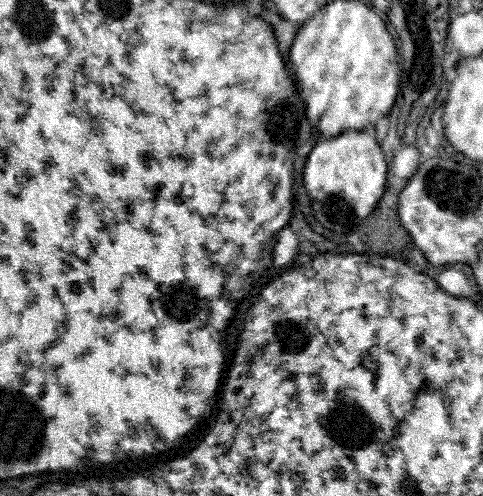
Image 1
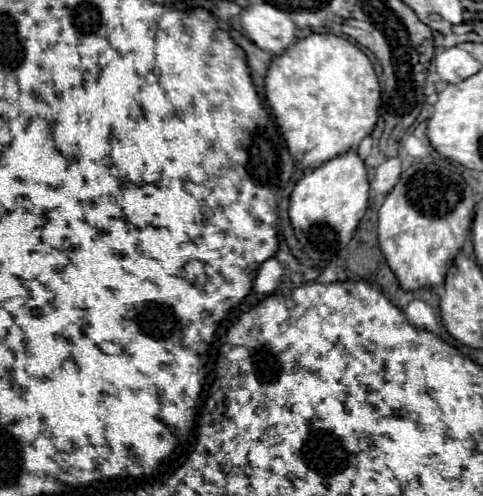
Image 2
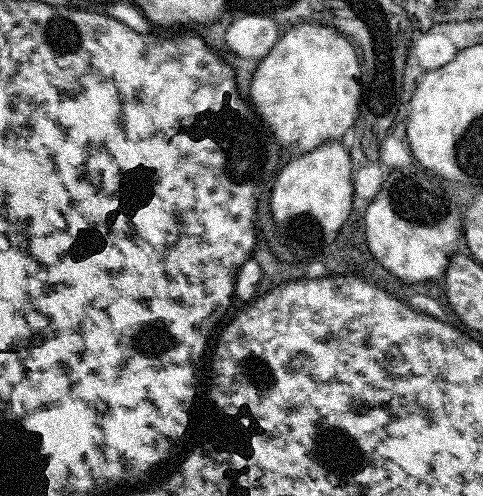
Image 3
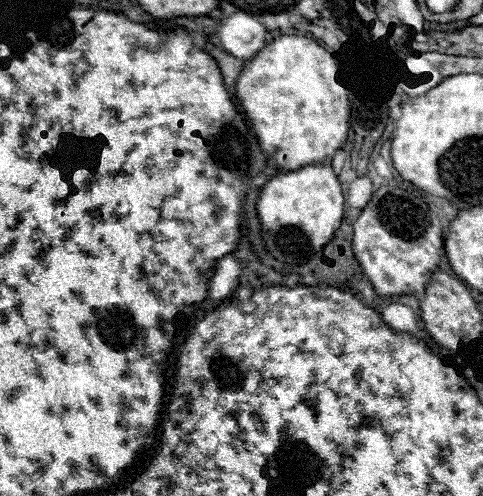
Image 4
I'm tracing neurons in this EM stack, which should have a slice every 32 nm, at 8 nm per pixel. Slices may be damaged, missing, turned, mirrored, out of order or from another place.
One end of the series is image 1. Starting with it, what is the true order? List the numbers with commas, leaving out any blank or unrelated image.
1, 4, 2, 3

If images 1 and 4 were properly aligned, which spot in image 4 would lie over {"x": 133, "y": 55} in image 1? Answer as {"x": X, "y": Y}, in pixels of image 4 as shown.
{"x": 80, "y": 85}

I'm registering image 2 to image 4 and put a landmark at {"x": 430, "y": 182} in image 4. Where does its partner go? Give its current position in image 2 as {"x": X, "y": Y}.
{"x": 469, "y": 158}

